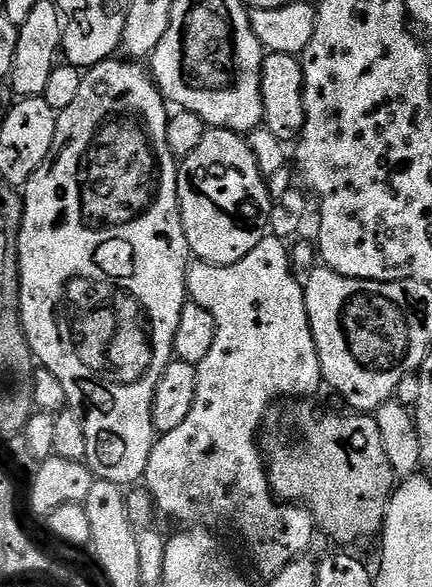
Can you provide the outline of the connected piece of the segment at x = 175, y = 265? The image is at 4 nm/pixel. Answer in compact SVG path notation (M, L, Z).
M111 60L101 62L98 66L89 67L82 75L82 83L80 84L80 93L76 95L76 100L72 100L72 104L68 104L68 108L64 108L58 114L58 123L56 124L56 136L52 148L48 152L48 156L44 160L44 164L40 164L40 168L36 168L36 172L26 182L24 187L24 205L20 215L22 227L18 230L18 247L16 253L18 255L18 271L20 272L20 280L22 281L22 301L20 303L20 329L25 337L26 343L30 345L30 353L35 359L38 358L41 365L48 372L52 372L52 376L56 376L56 380L60 380L61 386L64 388L64 397L66 398L67 407L76 415L82 422L84 428L84 444L86 445L85 463L90 467L95 479L104 482L114 482L123 488L129 487L129 482L134 482L143 477L148 464L148 456L152 452L156 441L154 433L154 425L152 424L152 396L156 394L156 384L160 384L160 376L164 376L164 368L174 358L174 336L176 328L180 322L180 312L188 301L186 292L186 272L192 261L190 253L190 245L184 236L184 224L182 223L182 213L178 207L178 167L174 153L168 148L168 124L170 123L171 111L166 110L168 107L167 99L162 97L158 91L158 85L154 83L153 77L145 69L141 70L141 65L135 64L130 60Z

